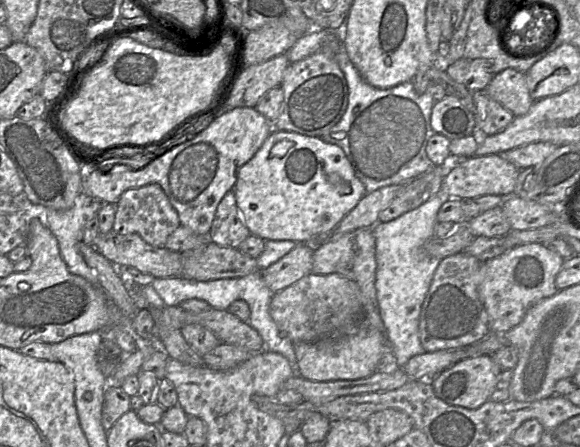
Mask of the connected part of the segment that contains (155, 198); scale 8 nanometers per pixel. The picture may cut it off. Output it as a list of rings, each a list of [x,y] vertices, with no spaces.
[[[149,184],[125,191],[117,203],[113,231],[117,234],[138,234],[154,247],[164,247],[168,237],[180,226],[176,210],[158,184]]]

